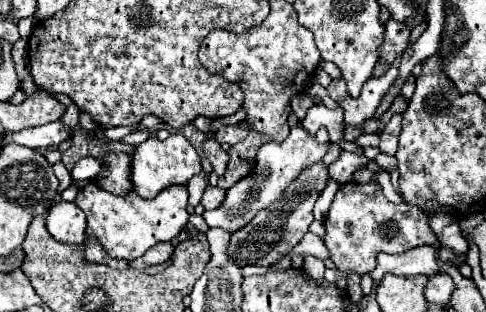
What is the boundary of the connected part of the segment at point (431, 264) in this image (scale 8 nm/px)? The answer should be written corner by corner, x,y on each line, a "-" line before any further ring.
419,246
419,248
407,250
397,256
389,256
389,254
377,256
377,268
373,268
373,272
369,276
373,282
379,282
389,272
391,274
405,274
405,276
437,274
439,272
437,258
449,260
451,264
457,264
457,266
461,262
465,262
465,256
457,258
449,248
441,248
439,252
435,252
431,246

